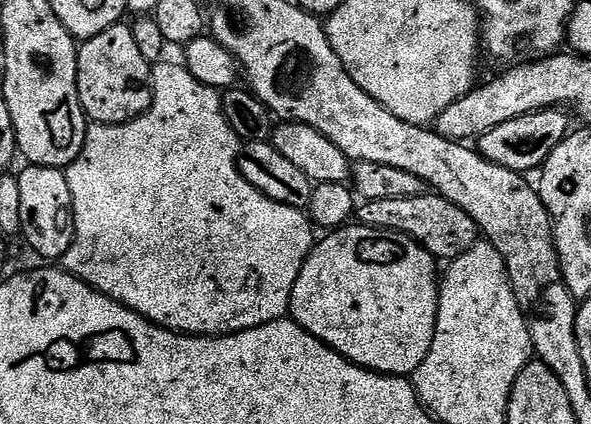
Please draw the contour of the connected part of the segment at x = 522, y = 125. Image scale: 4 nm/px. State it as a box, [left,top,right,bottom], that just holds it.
[476,109,572,173]

